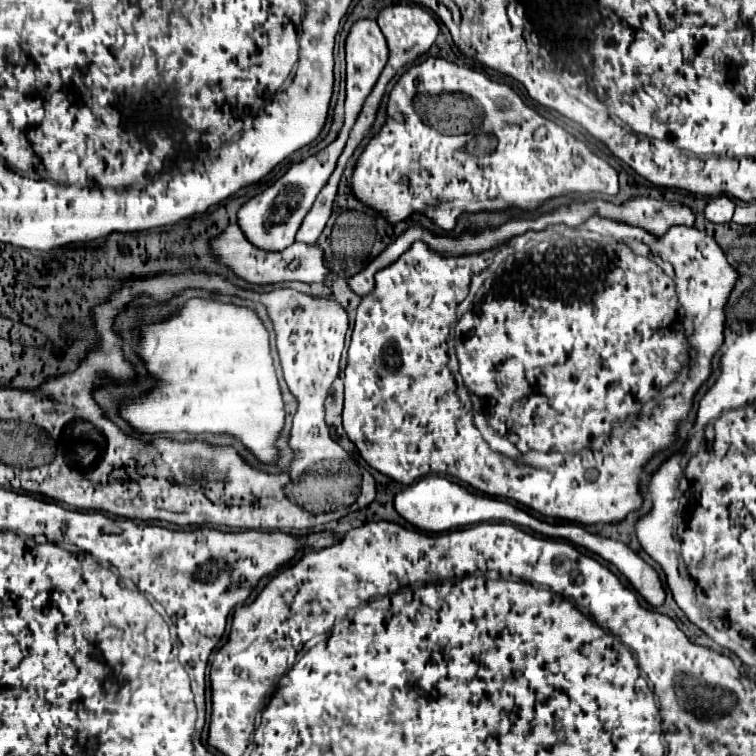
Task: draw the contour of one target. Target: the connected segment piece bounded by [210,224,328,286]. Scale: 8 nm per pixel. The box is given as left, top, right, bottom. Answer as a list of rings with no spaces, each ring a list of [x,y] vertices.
[[[230,224],[224,232],[214,236],[210,240],[210,248],[212,248],[212,256],[218,258],[220,264],[224,264],[230,272],[234,272],[238,278],[246,280],[248,284],[264,286],[264,284],[278,284],[278,282],[290,282],[290,280],[322,282],[328,274],[328,268],[322,266],[324,258],[322,258],[322,250],[318,246],[306,246],[306,244],[294,242],[290,248],[286,248],[282,252],[258,252],[258,248],[254,248],[242,236],[242,230],[238,228],[238,224]]]

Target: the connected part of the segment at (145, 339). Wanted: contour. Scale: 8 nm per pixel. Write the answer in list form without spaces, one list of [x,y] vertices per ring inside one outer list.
[[[192,298],[176,318],[166,324],[146,326],[136,344],[136,352],[146,362],[147,376],[156,385],[150,394],[134,398],[122,406],[122,418],[134,430],[232,434],[260,460],[272,462],[276,458],[274,442],[284,426],[284,402],[272,366],[268,332],[250,308]]]

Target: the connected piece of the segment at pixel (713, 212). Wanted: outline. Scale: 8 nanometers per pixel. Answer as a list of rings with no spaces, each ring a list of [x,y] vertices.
[[[718,196],[714,198],[706,210],[704,210],[704,216],[710,220],[710,222],[716,222],[716,224],[722,224],[722,222],[730,222],[732,220],[732,214],[734,214],[734,202],[728,198],[728,196]]]

